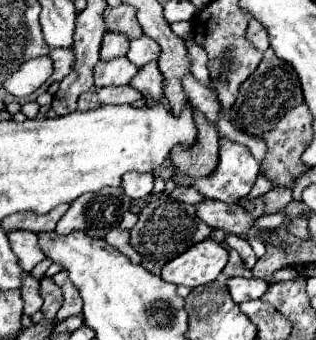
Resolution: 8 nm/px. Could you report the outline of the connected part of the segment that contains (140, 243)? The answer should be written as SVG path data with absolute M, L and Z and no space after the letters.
M160 197L156 201L150 201L142 211L138 223L130 229L130 245L142 255L141 265L151 271L156 263L168 263L186 249L190 249L194 243L200 243L208 239L212 233L212 227L208 227L204 221L194 217L194 205L174 201L170 197Z

